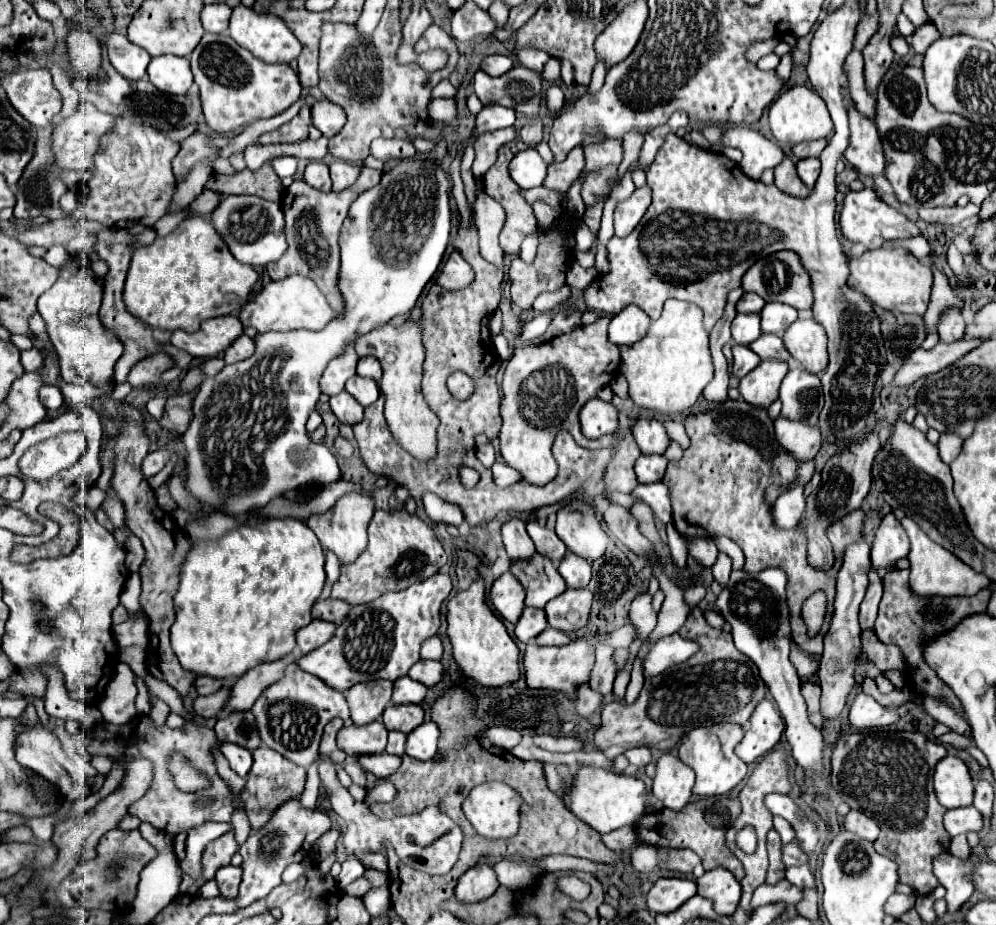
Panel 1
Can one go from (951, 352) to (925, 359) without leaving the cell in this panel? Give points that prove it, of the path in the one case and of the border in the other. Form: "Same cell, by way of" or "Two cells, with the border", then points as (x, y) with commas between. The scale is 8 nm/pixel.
Same cell, by way of (938, 359)

